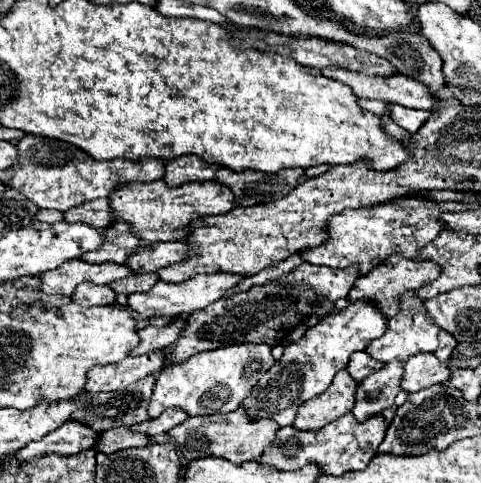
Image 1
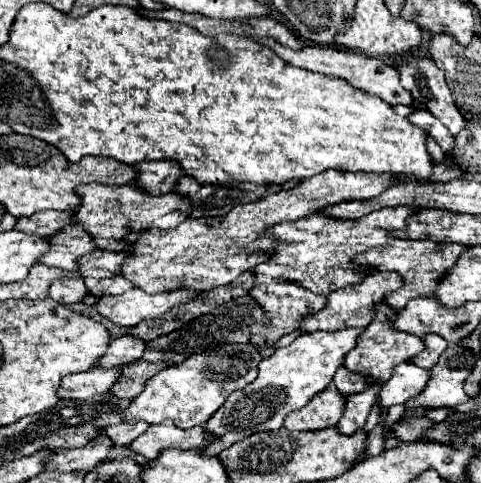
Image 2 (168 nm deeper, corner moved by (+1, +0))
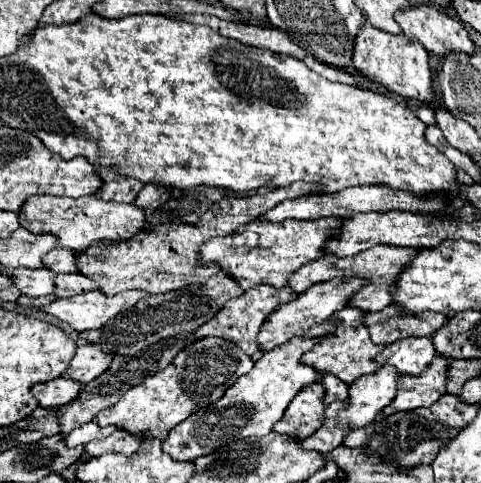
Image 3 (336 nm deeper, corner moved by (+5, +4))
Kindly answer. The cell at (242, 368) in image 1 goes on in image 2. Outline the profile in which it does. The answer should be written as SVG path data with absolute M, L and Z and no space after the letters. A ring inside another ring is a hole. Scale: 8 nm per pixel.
M229 346L225 352L201 352L193 354L181 364L169 366L163 372L155 374L147 380L145 390L131 402L125 410L125 422L135 424L137 420L145 420L149 424L159 424L165 418L171 418L177 426L191 428L207 422L231 396L231 392L245 388L249 382L257 378L261 356L251 346Z

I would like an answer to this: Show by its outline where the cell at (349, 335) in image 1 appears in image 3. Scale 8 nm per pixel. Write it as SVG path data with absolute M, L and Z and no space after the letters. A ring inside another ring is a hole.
M291 338L291 342L285 342L281 346L275 346L273 350L265 352L251 372L241 376L235 384L227 388L227 392L213 402L211 406L197 410L187 418L183 424L175 426L169 436L163 440L163 452L167 452L177 462L191 462L199 456L207 456L215 452L217 448L225 446L227 442L249 438L249 436L265 436L273 430L273 424L281 420L285 408L295 398L299 390L303 390L309 384L315 384L319 380L319 374L311 370L311 366L299 364L299 358L311 350L311 346L319 338Z

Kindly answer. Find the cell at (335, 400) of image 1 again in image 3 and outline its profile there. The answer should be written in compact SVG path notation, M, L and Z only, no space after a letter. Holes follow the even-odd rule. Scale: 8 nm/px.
M317 382L305 386L291 400L291 406L287 406L287 414L275 424L275 432L303 440L319 428L319 422L323 422L323 410L323 384Z

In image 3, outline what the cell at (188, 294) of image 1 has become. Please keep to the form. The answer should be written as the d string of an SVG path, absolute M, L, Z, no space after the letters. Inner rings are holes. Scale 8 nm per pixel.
M91 290L79 296L53 300L51 304L41 306L39 310L71 324L75 330L81 332L81 330L101 328L107 320L115 318L119 312L135 306L135 302L143 296L147 294L139 290L119 292L115 296L105 296L105 294L99 294L97 290Z

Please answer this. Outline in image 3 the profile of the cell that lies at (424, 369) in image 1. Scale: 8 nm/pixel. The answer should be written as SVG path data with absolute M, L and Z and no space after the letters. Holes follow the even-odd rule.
M381 366L377 372L357 378L349 386L347 408L337 412L335 424L339 428L363 428L369 426L375 416L395 398L397 374L391 366Z

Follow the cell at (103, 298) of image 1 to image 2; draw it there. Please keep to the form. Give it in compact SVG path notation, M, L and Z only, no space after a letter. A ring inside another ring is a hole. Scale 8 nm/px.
M63 278L63 280L51 284L49 296L63 304L77 304L77 302L83 302L85 296L89 296L89 290L87 290L83 278L73 278L73 280Z

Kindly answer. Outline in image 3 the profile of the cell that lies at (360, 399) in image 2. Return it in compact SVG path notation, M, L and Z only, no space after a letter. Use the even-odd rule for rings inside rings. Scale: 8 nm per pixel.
M335 402L325 408L325 418L323 418L323 424L319 426L319 430L313 436L301 440L303 450L317 450L321 454L327 454L333 448L341 446L341 440L345 434L343 434L343 430L335 430L335 414L337 414L339 406L343 406L343 402Z

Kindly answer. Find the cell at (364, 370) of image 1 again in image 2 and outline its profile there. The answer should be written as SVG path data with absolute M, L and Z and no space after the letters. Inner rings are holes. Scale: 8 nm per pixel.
M339 366L339 370L335 372L335 378L333 378L337 390L341 394L355 394L355 392L363 392L367 386L369 386L369 378L359 374L359 372L351 372L349 368L345 366Z

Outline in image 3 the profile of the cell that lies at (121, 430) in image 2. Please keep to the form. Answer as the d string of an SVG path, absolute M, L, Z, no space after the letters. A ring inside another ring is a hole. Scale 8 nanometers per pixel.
M89 422L89 424L83 424L83 426L79 426L79 428L75 428L69 436L65 436L65 444L67 446L83 446L83 444L87 444L87 442L91 442L91 440L101 440L101 438L105 438L105 430L99 426L99 424L95 424L95 422Z

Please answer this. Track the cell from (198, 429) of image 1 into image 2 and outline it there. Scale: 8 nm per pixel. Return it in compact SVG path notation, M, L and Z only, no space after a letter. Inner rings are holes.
M161 422L151 426L147 432L143 432L137 440L133 440L129 448L143 454L145 458L155 460L161 454L161 450L167 450L167 448L203 450L213 440L219 440L219 436L207 432L203 426L179 428L173 422Z

